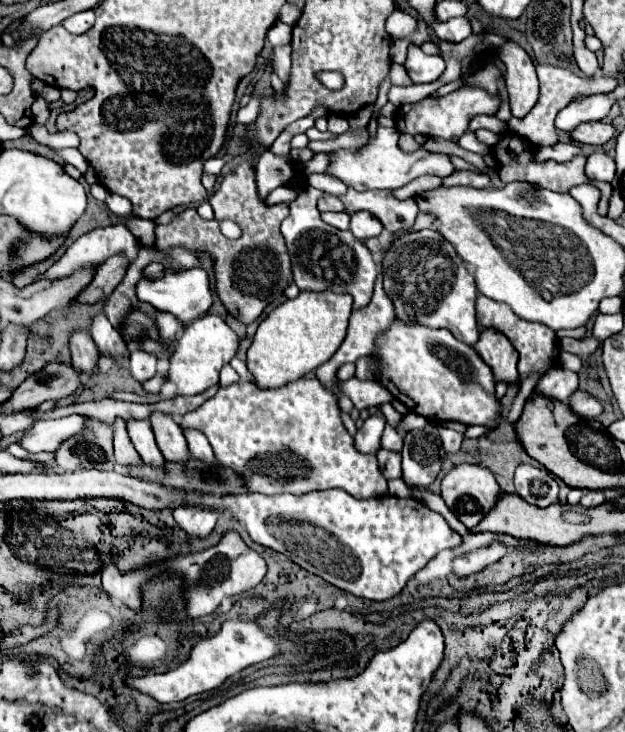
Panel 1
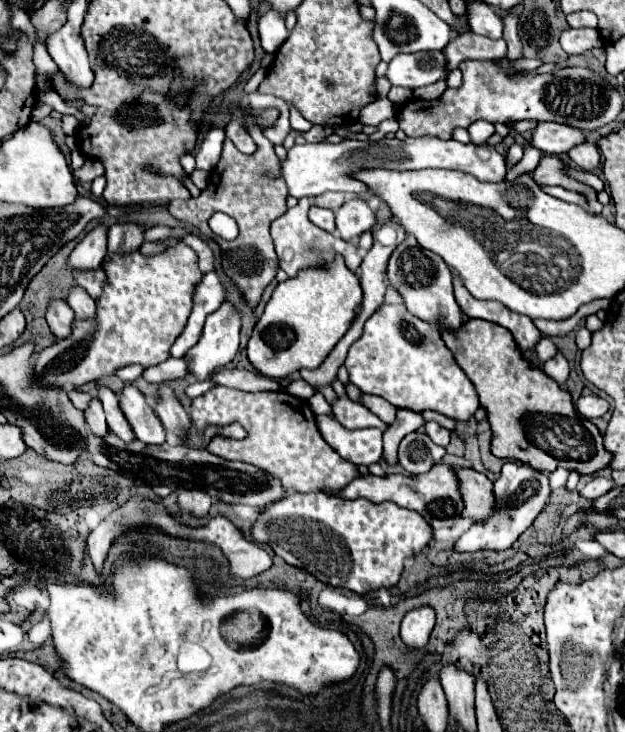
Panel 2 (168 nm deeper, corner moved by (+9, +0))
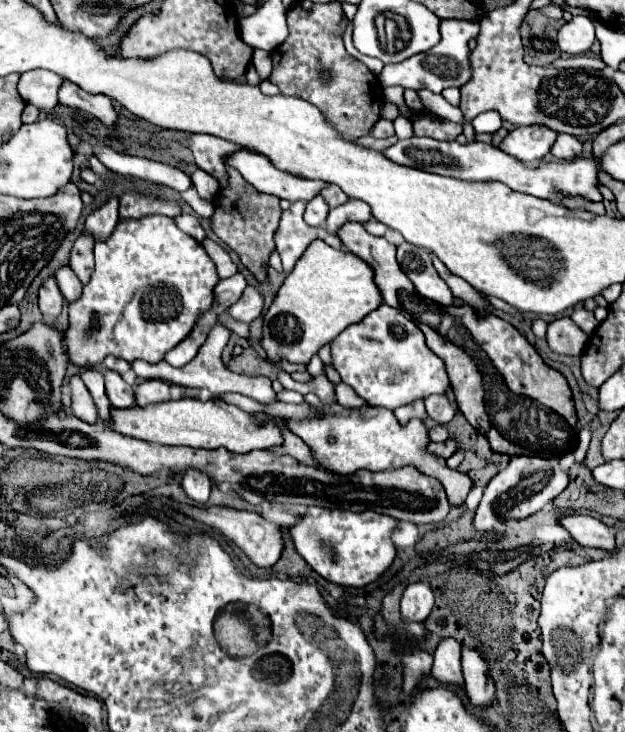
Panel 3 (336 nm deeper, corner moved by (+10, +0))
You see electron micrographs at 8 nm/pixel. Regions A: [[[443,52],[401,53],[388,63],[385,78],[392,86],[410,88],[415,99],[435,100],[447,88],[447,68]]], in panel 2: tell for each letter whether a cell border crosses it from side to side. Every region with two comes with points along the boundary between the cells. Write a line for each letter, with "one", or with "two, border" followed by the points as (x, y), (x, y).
A: two, border (446, 77), (429, 83), (413, 90)

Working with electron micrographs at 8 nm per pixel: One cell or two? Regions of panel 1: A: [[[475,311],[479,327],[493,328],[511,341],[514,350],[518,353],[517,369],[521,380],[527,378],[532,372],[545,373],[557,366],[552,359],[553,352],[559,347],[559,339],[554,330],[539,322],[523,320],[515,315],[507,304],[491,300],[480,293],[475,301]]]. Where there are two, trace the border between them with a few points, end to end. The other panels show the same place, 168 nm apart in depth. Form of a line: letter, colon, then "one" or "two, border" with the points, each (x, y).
A: one

